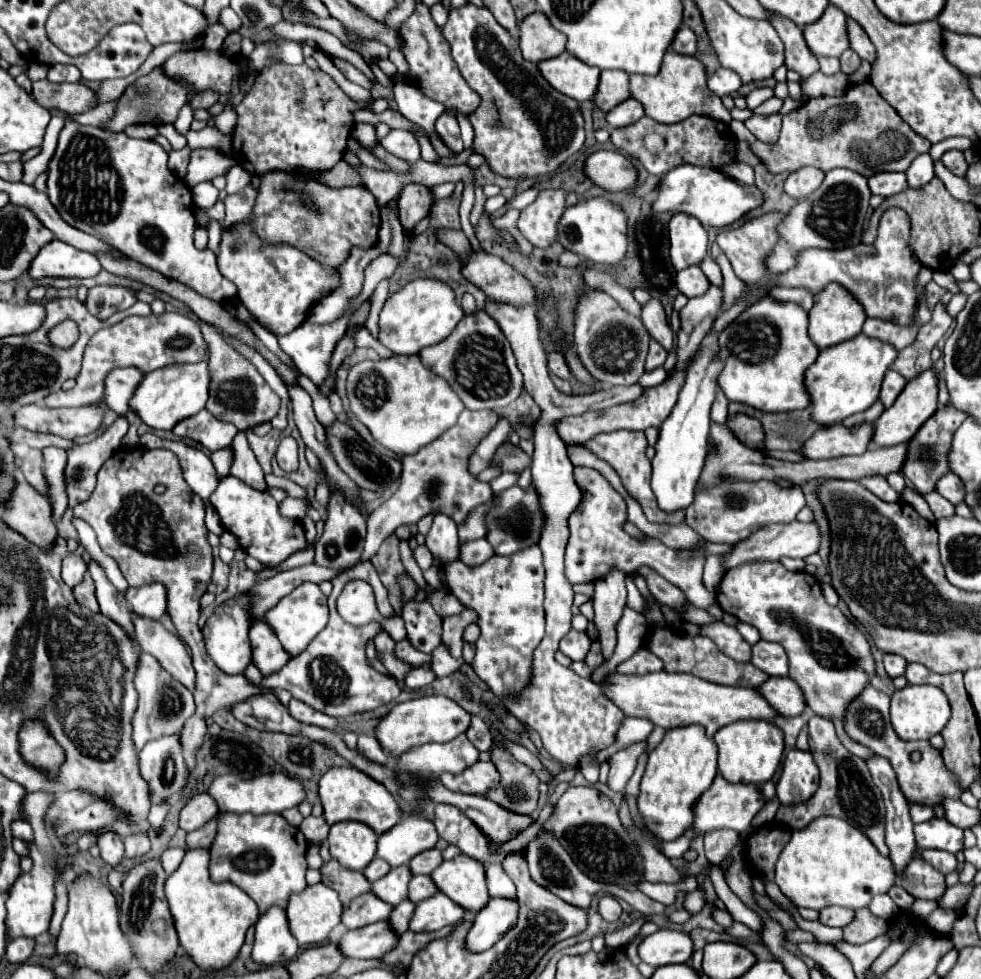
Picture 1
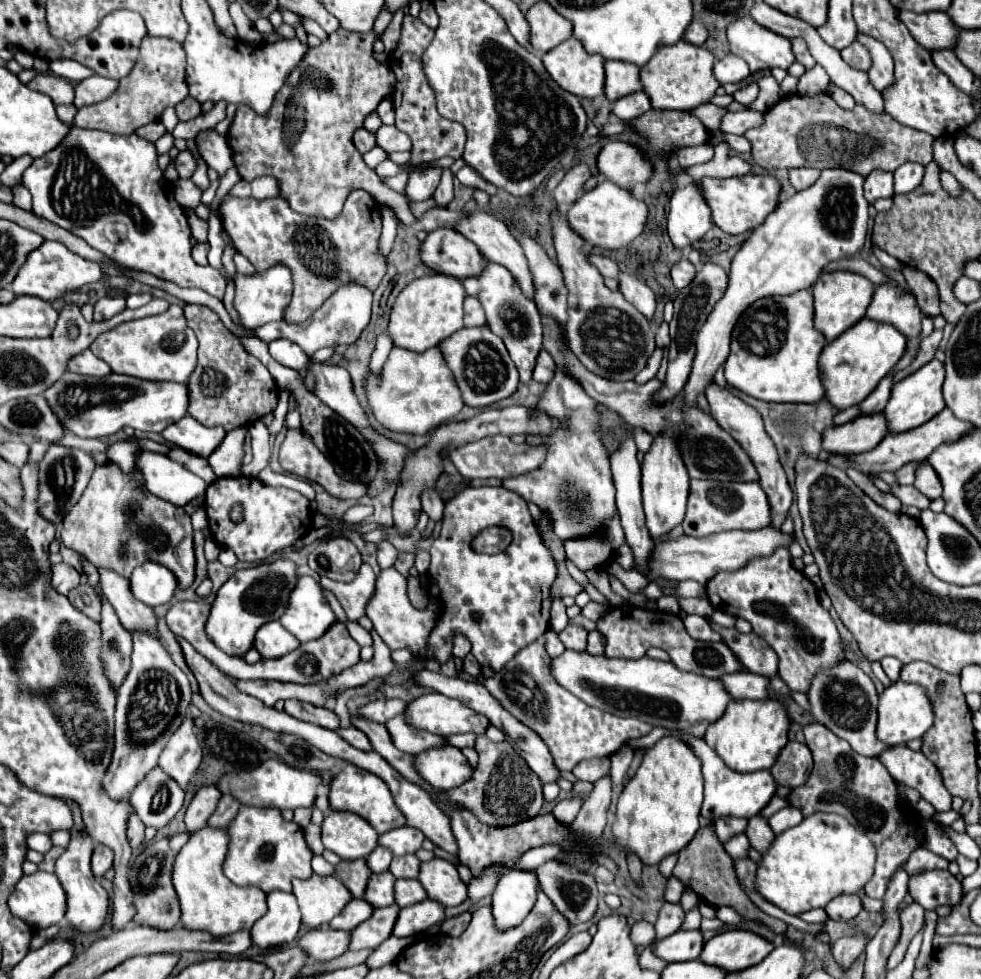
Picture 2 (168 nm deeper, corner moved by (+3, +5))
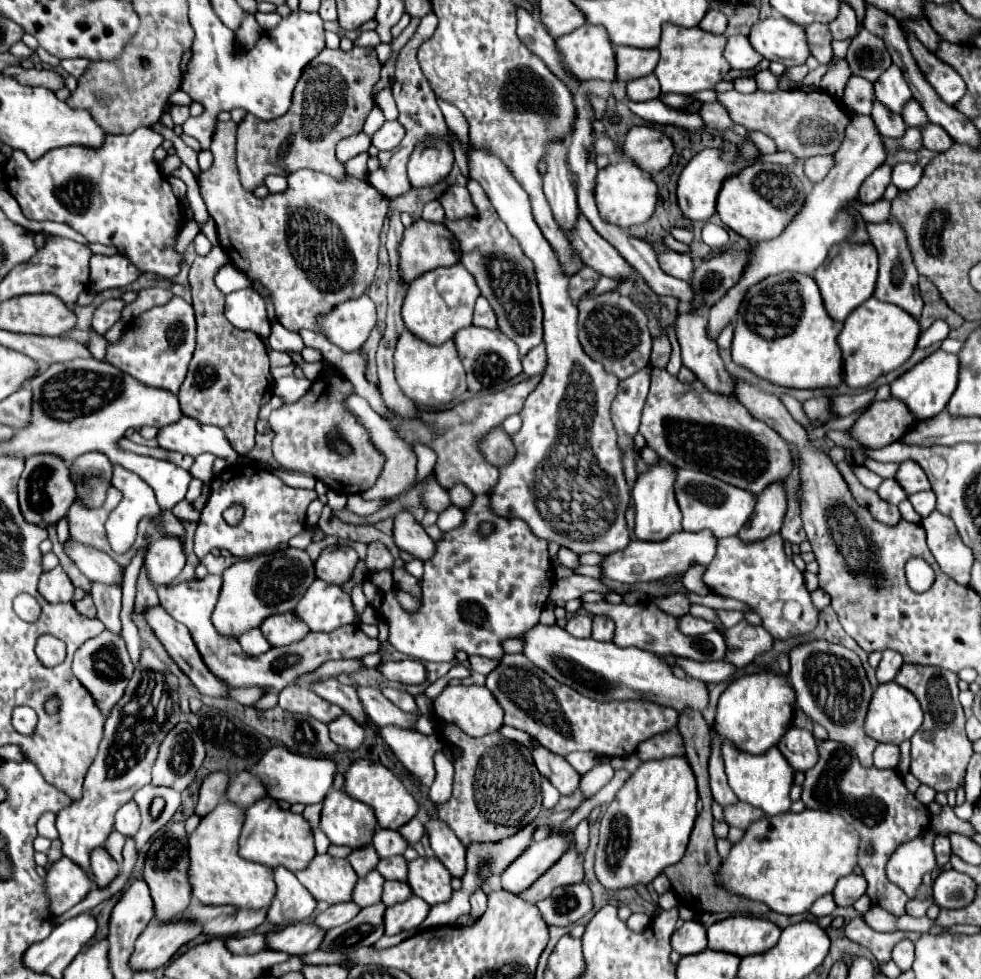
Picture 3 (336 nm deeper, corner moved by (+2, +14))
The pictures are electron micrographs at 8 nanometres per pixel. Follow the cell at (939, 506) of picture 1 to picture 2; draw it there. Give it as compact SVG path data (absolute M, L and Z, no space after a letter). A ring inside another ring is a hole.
M895 484L895 486L891 486L891 494L897 496L903 506L917 506L919 510L929 508L929 502L931 502L929 498L923 498L923 494L919 494L919 490L915 490L913 486Z

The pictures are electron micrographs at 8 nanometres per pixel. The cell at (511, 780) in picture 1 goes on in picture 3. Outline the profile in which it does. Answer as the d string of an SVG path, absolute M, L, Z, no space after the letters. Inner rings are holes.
M440 723L440 737L450 745L458 745L462 757L454 763L452 797L446 803L438 803L436 811L464 845L472 841L500 841L538 817L542 809L542 777L528 747L502 737L498 731L478 739L468 737L452 723Z

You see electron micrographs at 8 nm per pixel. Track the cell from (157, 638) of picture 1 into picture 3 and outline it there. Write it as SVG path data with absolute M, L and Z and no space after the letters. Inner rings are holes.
M68 541L64 545L64 551L68 553L68 557L76 563L76 567L90 581L100 581L104 585L118 585L118 587L122 587L124 567L118 565L110 555L106 555L106 553L102 553L98 549L74 543L74 541Z

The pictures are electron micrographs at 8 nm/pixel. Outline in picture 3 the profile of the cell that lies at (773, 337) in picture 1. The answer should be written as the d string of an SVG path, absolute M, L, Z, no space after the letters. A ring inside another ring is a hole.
M778 273L750 287L734 323L732 361L756 377L790 389L820 389L842 383L842 351L836 343L842 323L828 317L810 275Z

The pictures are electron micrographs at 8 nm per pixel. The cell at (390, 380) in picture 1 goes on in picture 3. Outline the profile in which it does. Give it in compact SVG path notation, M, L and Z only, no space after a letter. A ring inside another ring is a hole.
M404 331L396 343L394 365L396 365L396 381L402 393L416 405L440 407L454 401L458 395L466 391L464 367L458 359L454 341L446 341L444 345L428 345L422 339L414 337L412 333Z

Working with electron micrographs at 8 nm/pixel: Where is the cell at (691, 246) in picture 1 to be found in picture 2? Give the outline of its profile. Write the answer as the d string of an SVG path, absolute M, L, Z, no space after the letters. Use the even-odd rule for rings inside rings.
M691 182L685 188L677 188L671 196L671 212L667 222L673 246L683 252L691 250L691 244L701 240L711 226L711 210L705 202L701 186Z

